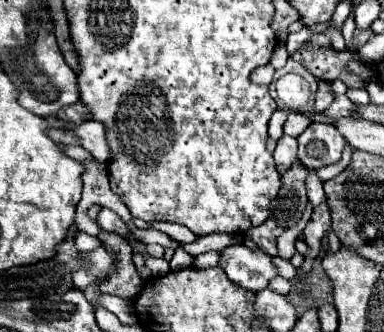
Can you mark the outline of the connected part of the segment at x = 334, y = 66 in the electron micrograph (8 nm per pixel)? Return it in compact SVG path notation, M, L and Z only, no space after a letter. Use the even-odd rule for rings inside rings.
M334 48L330 50L314 50L314 54L306 54L306 62L304 68L314 74L316 78L320 80L326 80L326 82L332 82L332 80L342 80L346 86L366 86L364 80L360 80L358 76L350 74L344 66L346 62L350 60L350 52L344 50L344 52L336 52Z

